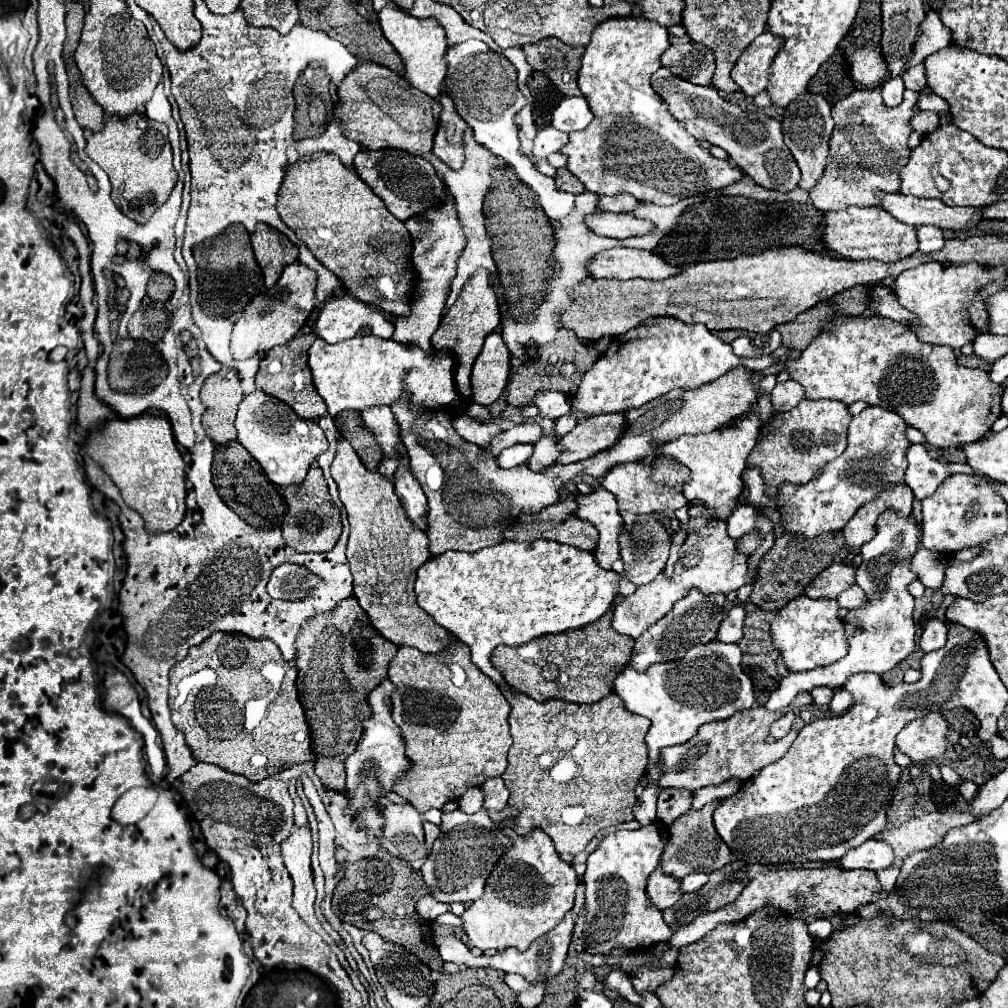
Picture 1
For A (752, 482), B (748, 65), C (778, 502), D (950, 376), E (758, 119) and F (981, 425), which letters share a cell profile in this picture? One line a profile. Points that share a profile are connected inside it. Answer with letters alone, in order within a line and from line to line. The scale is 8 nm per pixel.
A C
B
D F
E

